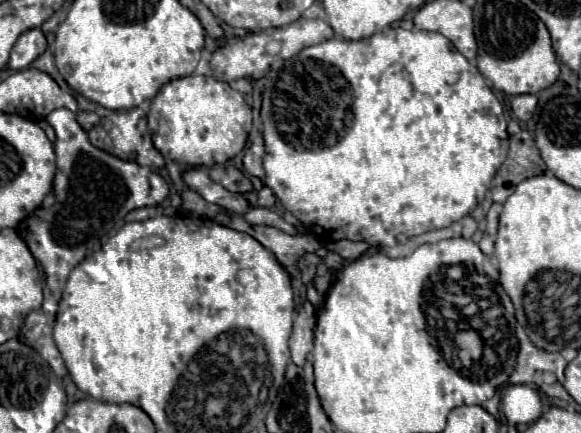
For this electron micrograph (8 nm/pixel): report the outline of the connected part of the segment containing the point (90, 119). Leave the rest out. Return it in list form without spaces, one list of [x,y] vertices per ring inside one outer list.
[[[79,111],[79,125],[89,131],[91,127],[95,127],[95,123],[99,123],[99,115],[97,113],[87,113],[87,111]]]

